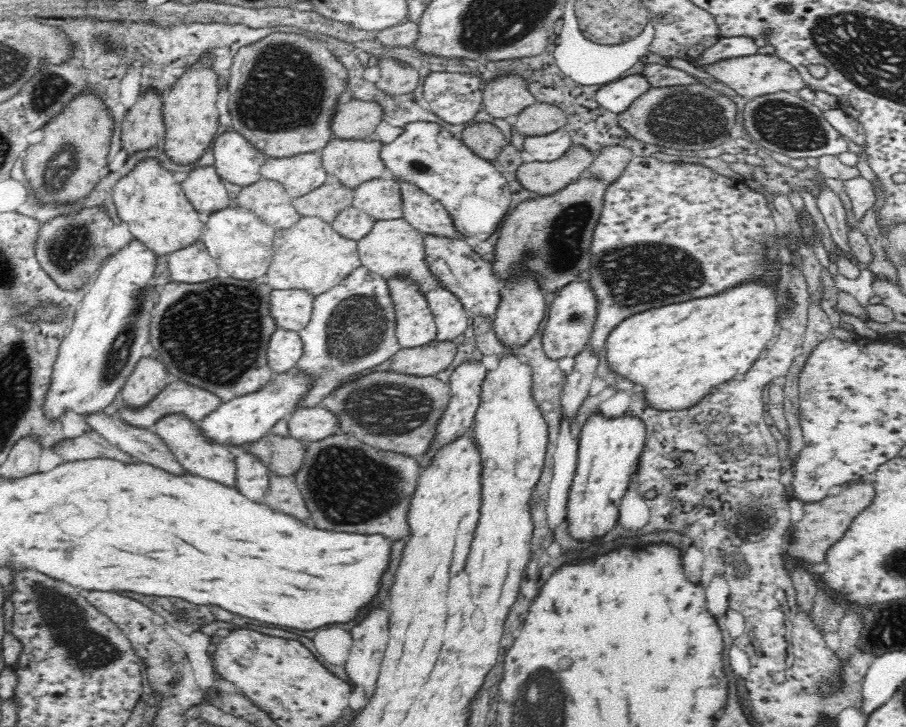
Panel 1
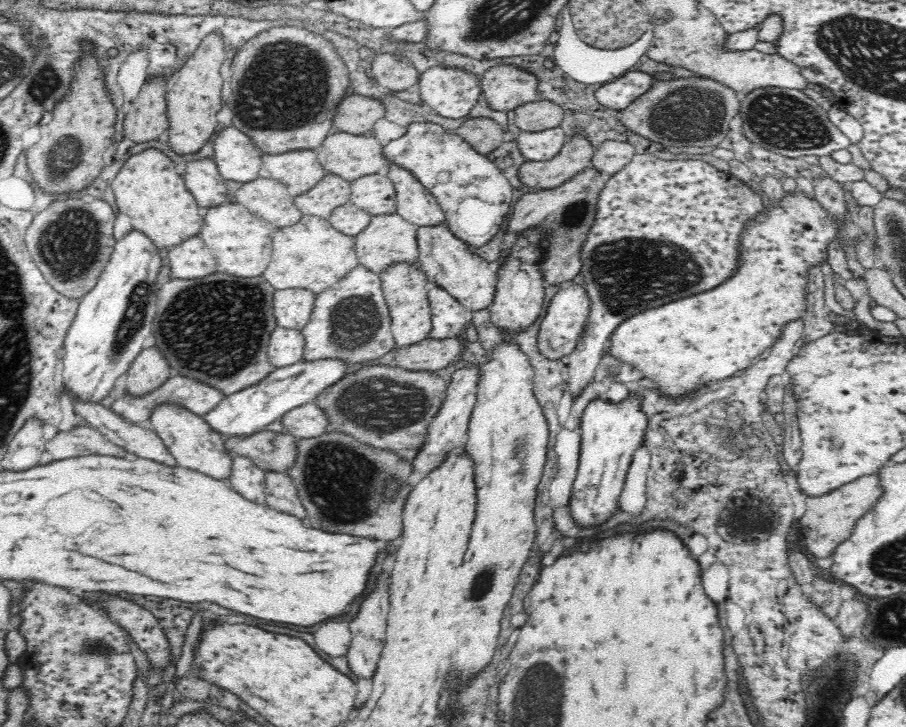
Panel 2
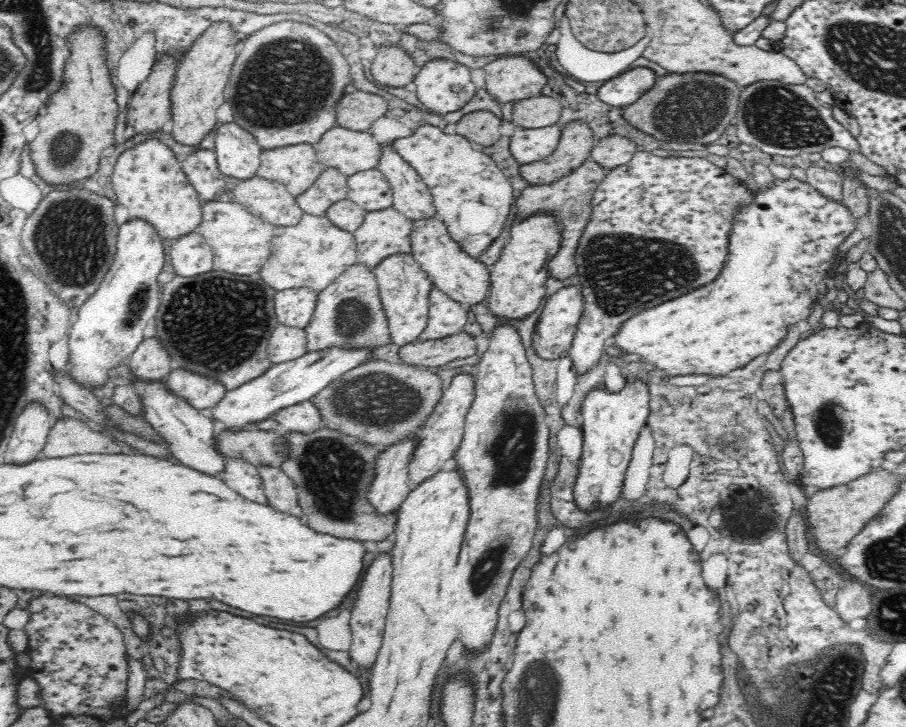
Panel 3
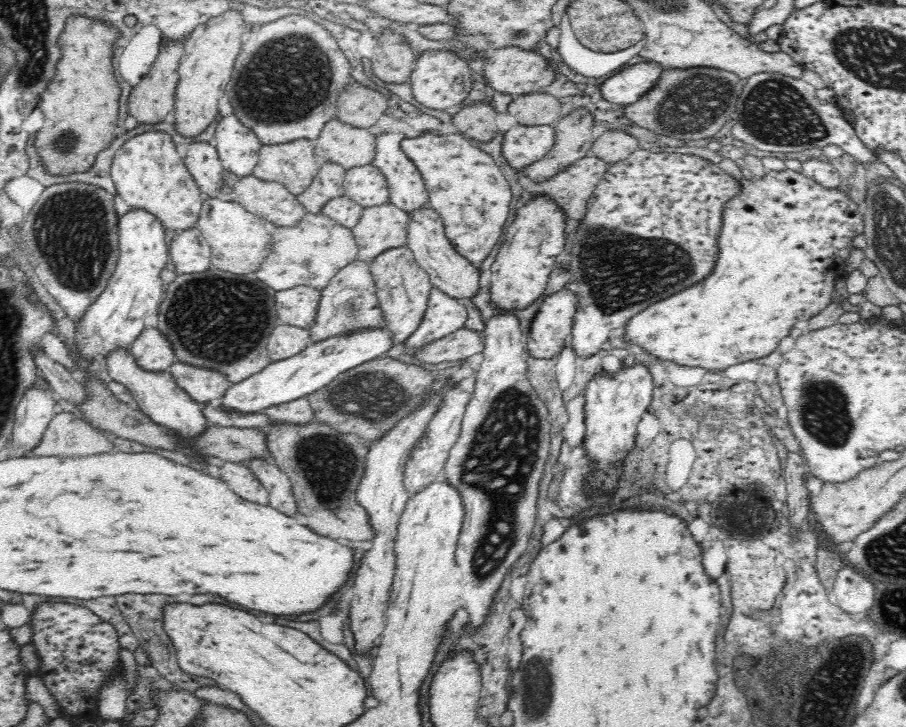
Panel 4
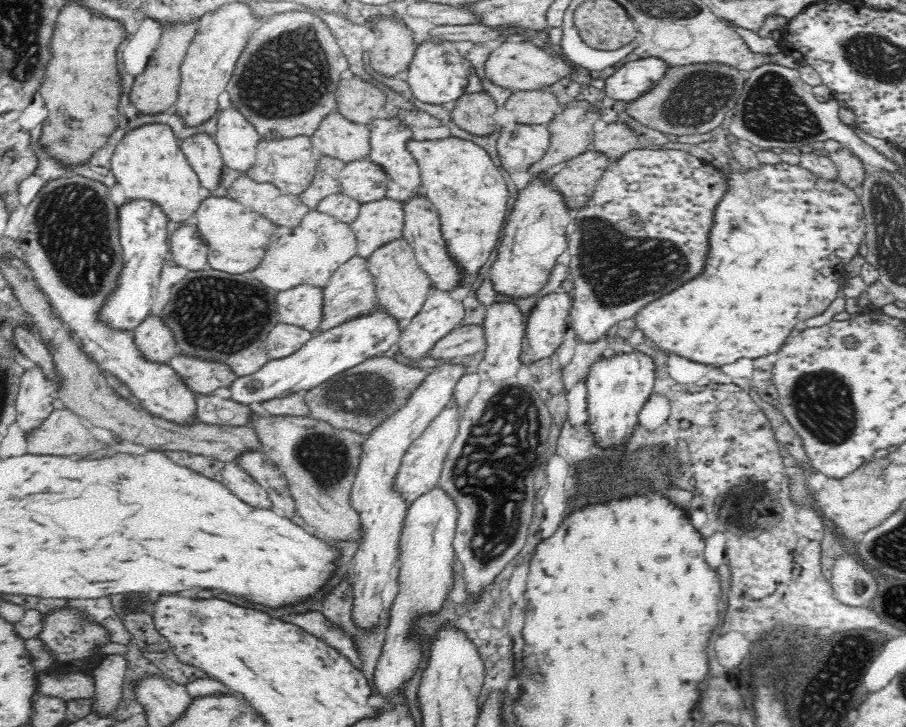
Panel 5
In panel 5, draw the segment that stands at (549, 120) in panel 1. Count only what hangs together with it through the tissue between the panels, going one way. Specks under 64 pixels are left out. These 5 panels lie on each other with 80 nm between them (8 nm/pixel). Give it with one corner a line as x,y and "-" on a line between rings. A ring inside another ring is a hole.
545,89
516,90
505,103
504,108
510,111
515,120
522,124
546,125
554,118
559,106
556,96

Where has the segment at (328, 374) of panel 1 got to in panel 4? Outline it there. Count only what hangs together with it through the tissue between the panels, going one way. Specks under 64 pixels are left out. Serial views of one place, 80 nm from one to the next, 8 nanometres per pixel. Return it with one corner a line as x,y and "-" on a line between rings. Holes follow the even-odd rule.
356,259
344,268
340,268
334,277
321,290
321,299
315,323
309,328
311,342
318,342
342,332
360,330
368,326
380,326
385,322
374,277
370,272
369,262

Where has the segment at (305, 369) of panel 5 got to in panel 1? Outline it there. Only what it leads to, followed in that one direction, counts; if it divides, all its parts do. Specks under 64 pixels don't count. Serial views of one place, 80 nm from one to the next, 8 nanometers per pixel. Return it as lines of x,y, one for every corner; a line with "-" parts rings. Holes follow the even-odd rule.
295,368
276,372
270,378
270,382
266,386
262,386
260,390
236,395
228,402
221,402
216,410
198,422
201,431
204,437
210,441
224,444
224,446
231,445
238,448
248,443
257,442
273,428
276,422
287,418
302,406
307,392
311,391
314,383
315,380
311,374
295,370

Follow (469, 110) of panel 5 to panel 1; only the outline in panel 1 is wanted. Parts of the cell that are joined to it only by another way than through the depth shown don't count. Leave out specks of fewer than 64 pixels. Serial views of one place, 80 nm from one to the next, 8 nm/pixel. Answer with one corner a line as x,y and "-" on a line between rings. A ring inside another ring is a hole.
476,122
466,126
460,133
463,143
480,158
493,161
504,146
503,132
491,122

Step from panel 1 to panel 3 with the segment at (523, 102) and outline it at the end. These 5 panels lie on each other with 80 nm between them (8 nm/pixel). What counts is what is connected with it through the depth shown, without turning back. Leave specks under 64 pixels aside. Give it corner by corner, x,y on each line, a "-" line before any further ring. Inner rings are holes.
524,53
496,55
483,69
485,89
499,104
539,96
547,83
539,64

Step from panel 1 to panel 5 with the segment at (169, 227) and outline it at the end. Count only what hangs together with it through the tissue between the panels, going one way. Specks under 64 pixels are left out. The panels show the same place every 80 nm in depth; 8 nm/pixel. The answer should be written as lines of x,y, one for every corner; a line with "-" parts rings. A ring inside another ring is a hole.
146,123
128,130
116,144
111,171
115,180
122,184
127,200
145,198
155,202
174,222
192,222
196,209
203,201
200,196
200,179
168,124

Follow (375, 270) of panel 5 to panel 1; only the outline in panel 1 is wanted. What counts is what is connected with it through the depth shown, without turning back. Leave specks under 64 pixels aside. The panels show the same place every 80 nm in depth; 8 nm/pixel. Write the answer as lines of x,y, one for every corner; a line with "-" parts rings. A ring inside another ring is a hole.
398,274
386,278
386,285
394,303
394,332
401,348
422,346
436,340
434,315
419,284
405,274

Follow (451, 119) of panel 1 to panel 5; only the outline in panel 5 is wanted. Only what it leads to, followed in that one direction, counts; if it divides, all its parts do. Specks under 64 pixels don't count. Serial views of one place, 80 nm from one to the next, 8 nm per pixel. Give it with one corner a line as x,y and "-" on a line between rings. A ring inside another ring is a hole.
429,36
415,46
414,56
408,64
406,81
416,99
428,104
445,105
447,102
455,102
465,92
470,66
471,62
460,55
454,41
442,41

